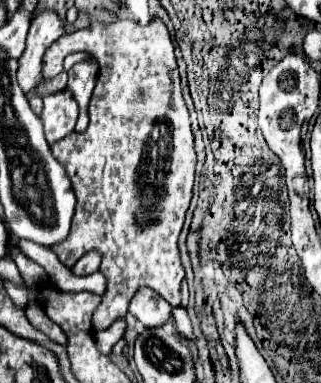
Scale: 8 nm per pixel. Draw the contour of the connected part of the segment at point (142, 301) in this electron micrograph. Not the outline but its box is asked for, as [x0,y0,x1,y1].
[129,287,173,329]

